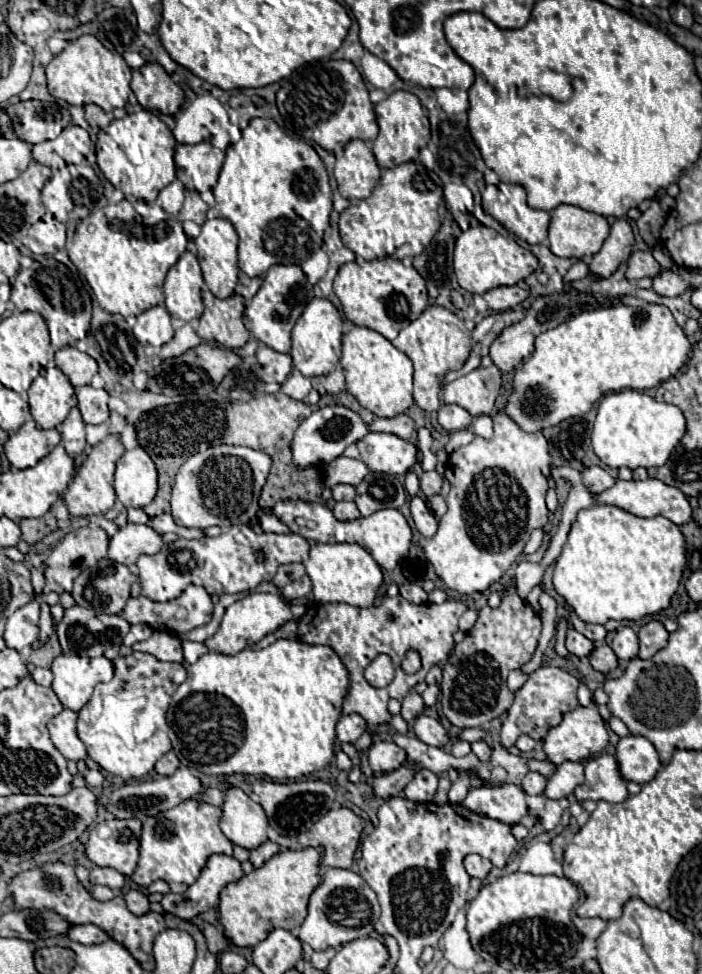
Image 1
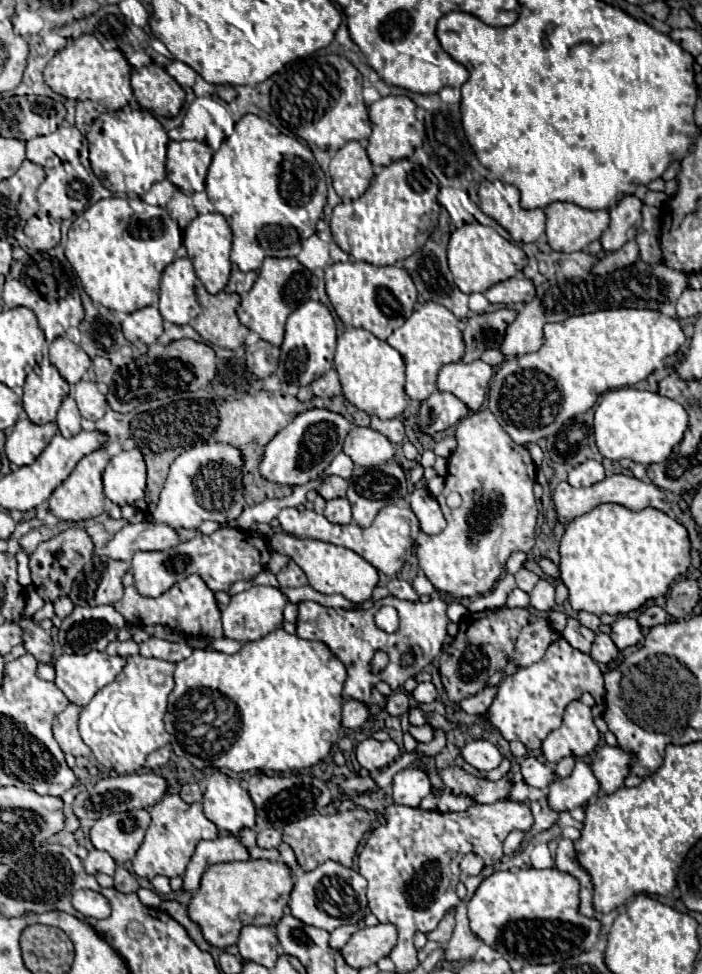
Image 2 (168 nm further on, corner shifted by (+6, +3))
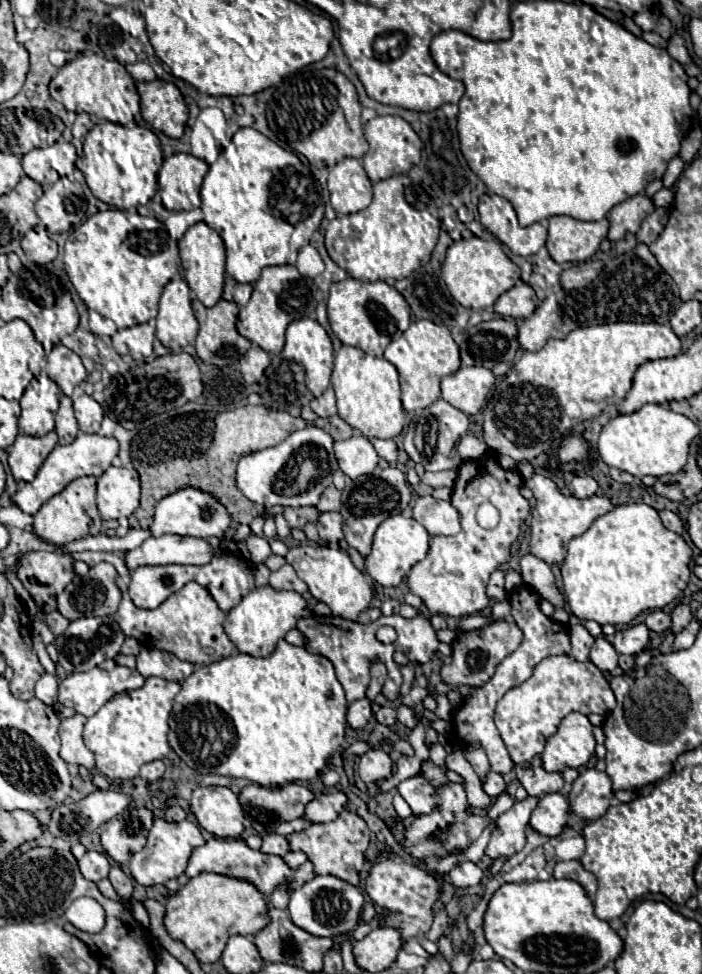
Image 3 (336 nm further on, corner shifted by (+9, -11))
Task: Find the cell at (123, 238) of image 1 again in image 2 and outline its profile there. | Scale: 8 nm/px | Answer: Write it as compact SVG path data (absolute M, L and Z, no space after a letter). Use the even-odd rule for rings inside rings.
M124 198L98 200L72 222L72 226L68 230L68 242L66 242L66 258L72 264L72 268L76 270L76 274L80 276L86 294L94 302L102 304L104 308L126 314L132 314L134 310L140 310L144 306L156 306L160 274L176 258L176 250L182 244L180 226L168 216L168 212L164 212L164 216L160 216L160 218L144 222L142 228L136 222L138 220L136 220L134 212Z

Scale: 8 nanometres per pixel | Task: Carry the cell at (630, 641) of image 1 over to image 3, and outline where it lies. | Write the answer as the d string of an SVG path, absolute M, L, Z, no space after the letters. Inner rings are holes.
M645 624L631 626L627 630L617 630L613 638L613 646L619 654L639 654L649 644L649 628Z

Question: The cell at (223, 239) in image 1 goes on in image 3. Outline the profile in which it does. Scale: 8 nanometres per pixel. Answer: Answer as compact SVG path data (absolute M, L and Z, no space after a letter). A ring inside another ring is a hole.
M197 222L189 226L185 236L179 240L179 256L181 256L181 266L185 270L185 280L191 286L191 290L205 306L215 306L223 294L225 275L229 275L225 270L226 250L221 236L205 222Z

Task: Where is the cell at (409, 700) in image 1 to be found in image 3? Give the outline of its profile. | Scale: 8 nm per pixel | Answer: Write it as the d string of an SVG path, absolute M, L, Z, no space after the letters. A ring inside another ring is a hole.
M381 706L381 708L377 710L375 718L377 718L383 726L393 728L393 726L395 726L395 722L397 722L397 712L395 712L391 706Z

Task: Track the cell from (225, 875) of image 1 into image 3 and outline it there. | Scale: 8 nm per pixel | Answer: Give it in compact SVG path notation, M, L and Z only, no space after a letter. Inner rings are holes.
M209 838L203 846L195 848L195 852L189 858L189 866L185 870L185 874L189 878L201 874L201 872L217 872L217 874L225 874L237 880L247 880L251 884L255 884L255 888L259 888L259 892L263 892L263 896L271 896L275 892L275 888L289 884L289 892L301 888L305 882L315 878L313 872L313 864L307 860L305 864L301 864L299 868L289 868L283 858L279 856L269 856L263 854L261 850L251 850L245 840L241 838Z

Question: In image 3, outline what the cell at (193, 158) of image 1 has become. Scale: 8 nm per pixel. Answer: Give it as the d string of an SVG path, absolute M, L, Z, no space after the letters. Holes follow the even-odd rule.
M191 154L165 158L159 170L159 194L167 210L193 210L199 206L199 188L207 174L207 162Z

